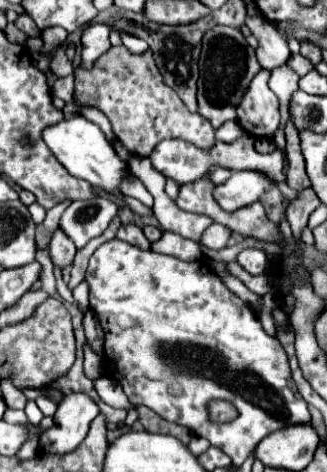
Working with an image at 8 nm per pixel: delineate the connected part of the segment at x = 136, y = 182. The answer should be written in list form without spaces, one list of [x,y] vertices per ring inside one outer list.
[[[128,172],[129,178],[124,179],[120,185],[121,191],[126,195],[140,200],[148,207],[153,206],[153,197],[143,183],[133,173]]]

